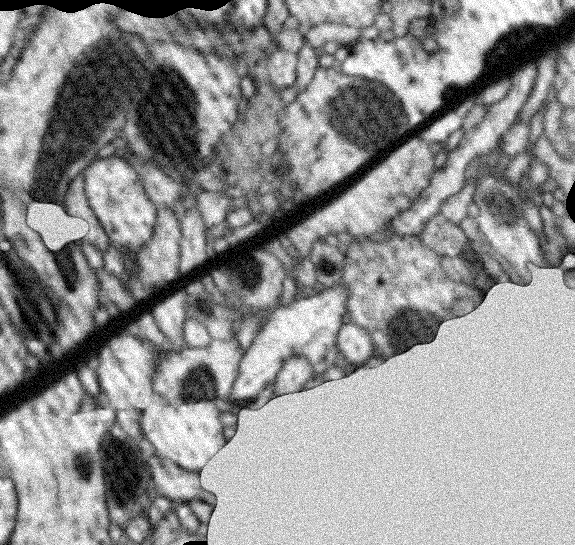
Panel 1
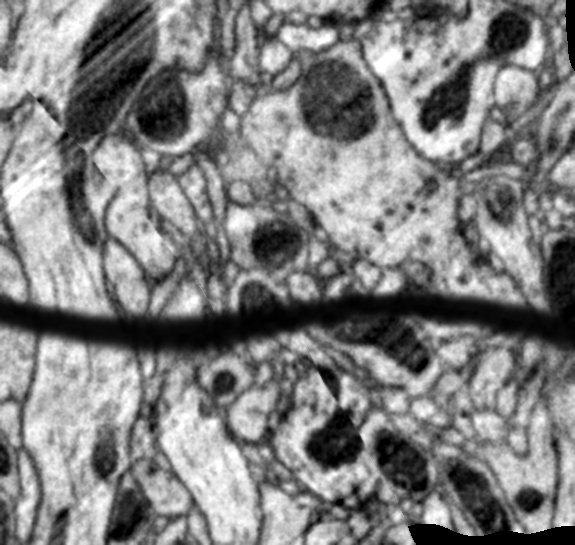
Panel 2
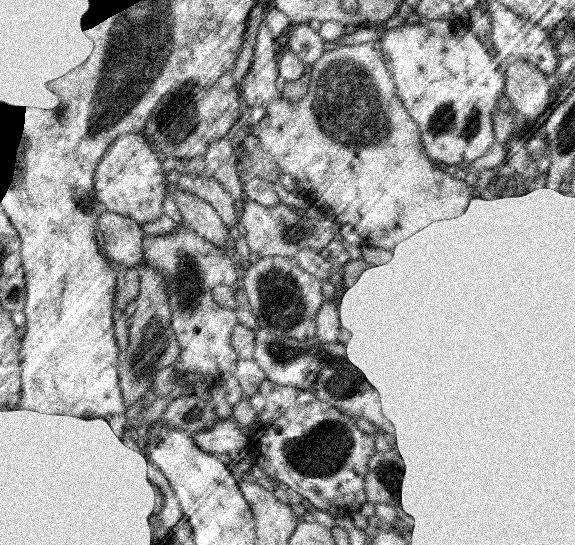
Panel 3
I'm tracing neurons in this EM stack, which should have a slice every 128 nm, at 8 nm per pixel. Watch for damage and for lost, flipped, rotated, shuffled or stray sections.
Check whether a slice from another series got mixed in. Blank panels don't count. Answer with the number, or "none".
none

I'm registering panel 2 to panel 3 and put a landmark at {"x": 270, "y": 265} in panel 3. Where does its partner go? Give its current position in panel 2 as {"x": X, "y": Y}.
{"x": 254, "y": 286}

